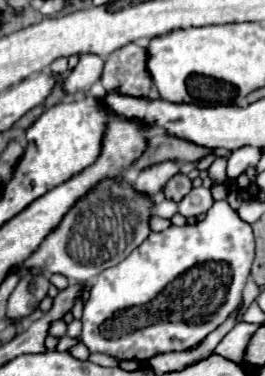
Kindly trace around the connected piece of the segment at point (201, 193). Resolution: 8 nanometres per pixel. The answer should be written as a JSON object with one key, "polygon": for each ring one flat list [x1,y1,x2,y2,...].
{"polygon":[[206,187,192,189,180,201,180,215,184,215,184,217,200,217,212,207,212,203,214,203,214,199,212,199,210,189,206,189]]}

